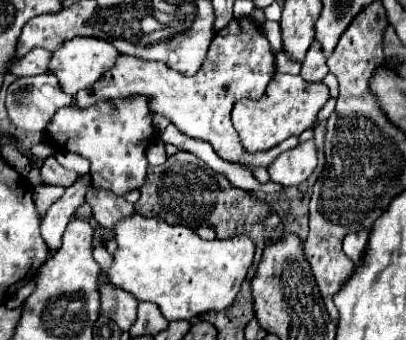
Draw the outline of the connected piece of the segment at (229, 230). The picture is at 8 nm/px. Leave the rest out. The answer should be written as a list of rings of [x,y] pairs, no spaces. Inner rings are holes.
[[[178,151],[176,155],[170,155],[164,165],[148,167],[146,183],[140,189],[140,199],[136,201],[136,211],[144,217],[156,217],[168,223],[184,223],[190,227],[200,225],[200,217],[206,221],[206,225],[214,227],[218,239],[228,239],[234,235],[248,235],[256,243],[256,257],[252,267],[258,267],[262,251],[268,241],[280,241],[284,237],[284,223],[282,219],[272,211],[260,211],[256,205],[256,199],[244,191],[234,187],[224,175],[216,177],[216,171],[210,169],[204,161],[198,157]]]

